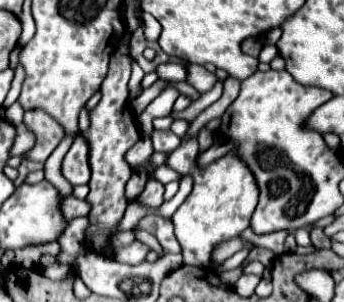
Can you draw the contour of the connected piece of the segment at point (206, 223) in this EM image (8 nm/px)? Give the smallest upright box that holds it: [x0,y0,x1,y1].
[167,138,258,268]

